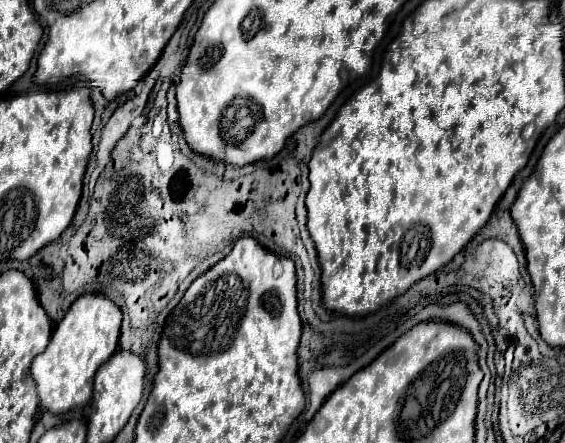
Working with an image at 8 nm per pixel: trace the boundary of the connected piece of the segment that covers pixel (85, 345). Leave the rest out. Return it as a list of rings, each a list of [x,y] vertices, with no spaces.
[[[84,294],[70,306],[56,326],[50,344],[32,360],[30,368],[38,386],[40,402],[50,414],[64,414],[90,402],[96,370],[118,350],[120,322],[120,308],[102,294]]]

